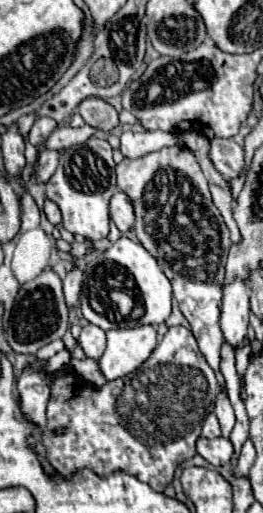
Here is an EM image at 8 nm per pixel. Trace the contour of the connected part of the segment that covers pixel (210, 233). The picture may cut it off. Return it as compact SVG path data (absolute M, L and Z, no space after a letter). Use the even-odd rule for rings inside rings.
M164 147L138 159L124 157L116 167L118 187L126 193L136 211L134 231L144 249L158 261L164 275L170 279L174 299L204 353L208 365L216 371L220 365L220 315L222 315L222 285L226 255L230 251L230 231L212 203L208 181L186 147Z

